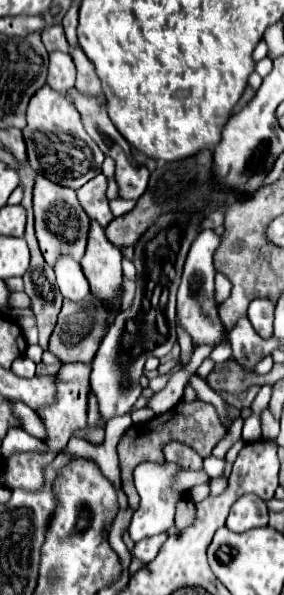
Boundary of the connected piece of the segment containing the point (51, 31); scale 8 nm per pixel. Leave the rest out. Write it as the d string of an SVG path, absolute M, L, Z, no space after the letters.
M60 24L46 28L40 36L42 36L42 44L46 46L48 52L54 52L54 50L70 52L70 46L68 46L68 42L66 42L66 36L64 36L64 30L62 30Z

